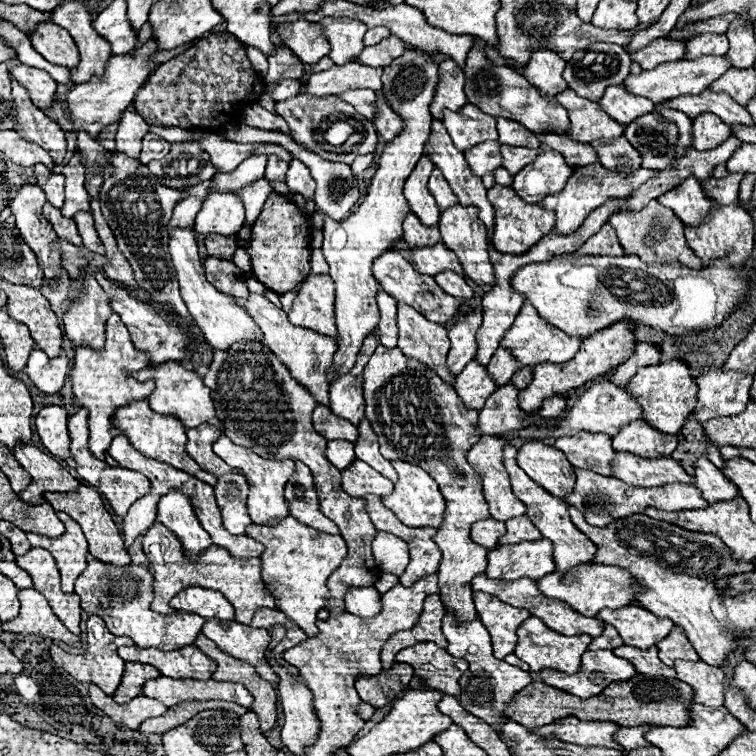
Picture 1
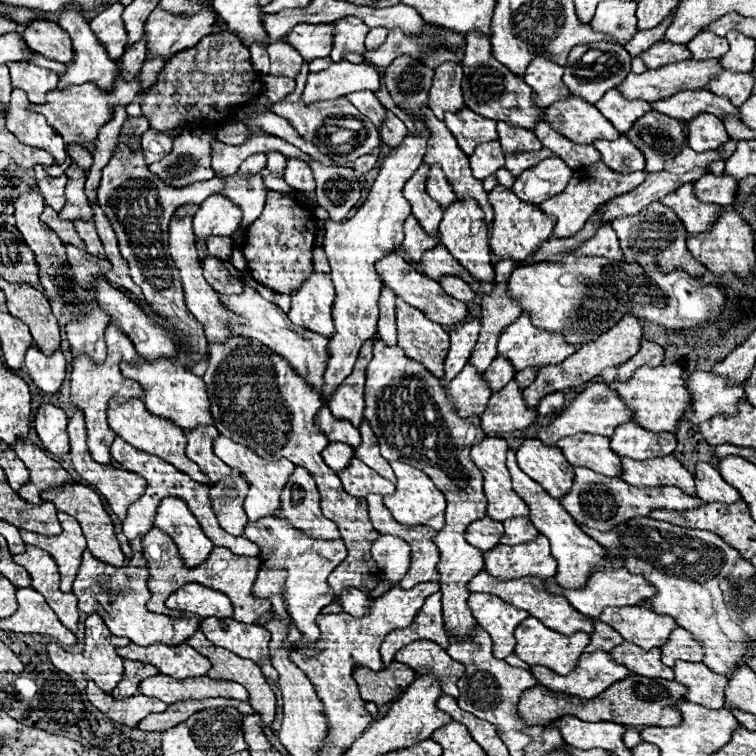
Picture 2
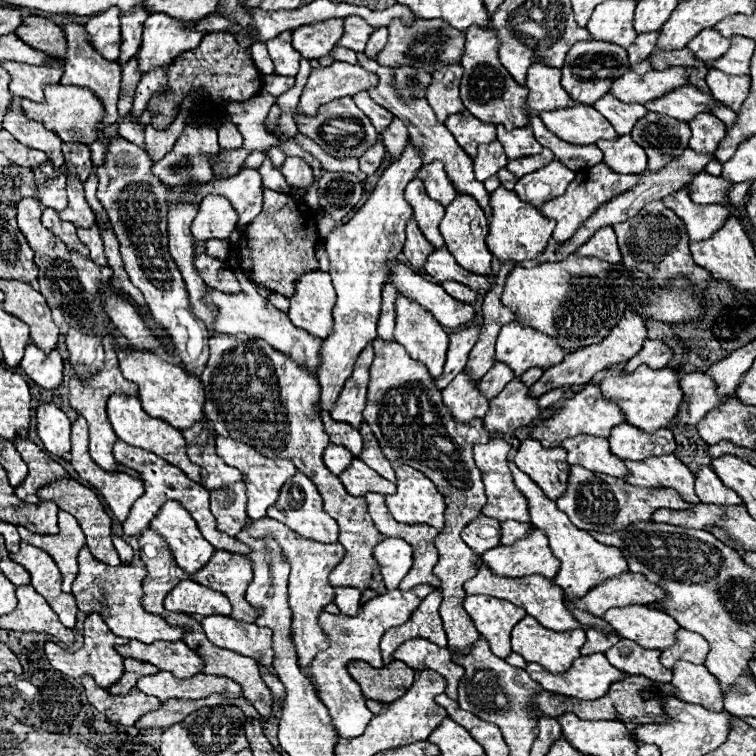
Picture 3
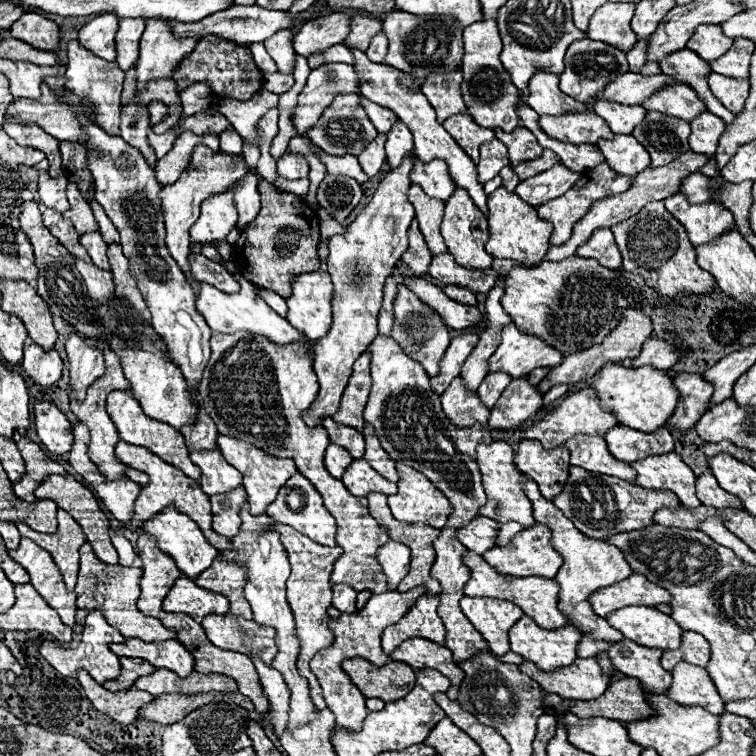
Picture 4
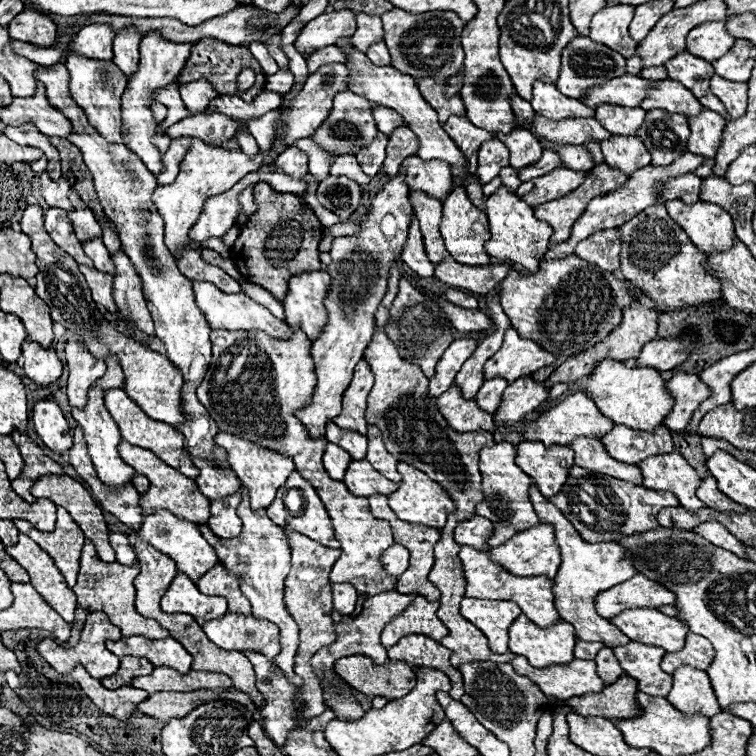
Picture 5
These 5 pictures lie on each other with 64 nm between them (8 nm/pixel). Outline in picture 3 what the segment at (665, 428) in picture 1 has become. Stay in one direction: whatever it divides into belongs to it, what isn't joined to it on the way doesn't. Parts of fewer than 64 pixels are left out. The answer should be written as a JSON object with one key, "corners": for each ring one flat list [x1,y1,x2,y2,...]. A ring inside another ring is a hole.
{"corners":[[638,366,638,370,634,370,632,374,626,374,626,376,616,374,616,376,604,378,600,382,600,390,604,398,614,400,622,408,628,424,644,432,658,432,658,428,670,428,684,398,678,372,674,368,652,370,648,366]]}

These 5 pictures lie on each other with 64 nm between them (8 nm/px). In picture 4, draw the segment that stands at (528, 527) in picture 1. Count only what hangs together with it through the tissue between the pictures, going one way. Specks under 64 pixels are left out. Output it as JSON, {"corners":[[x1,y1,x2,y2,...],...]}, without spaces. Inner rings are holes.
{"corners":[[508,522,508,524,500,524,500,530,498,530,498,538,496,542,502,542,502,544,508,544,516,534,520,534,524,530,524,526,520,526,518,522]]}

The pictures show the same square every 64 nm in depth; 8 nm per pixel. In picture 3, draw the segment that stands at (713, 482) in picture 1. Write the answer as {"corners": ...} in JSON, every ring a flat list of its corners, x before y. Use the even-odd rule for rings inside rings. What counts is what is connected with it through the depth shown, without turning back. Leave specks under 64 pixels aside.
{"corners":[[702,466,696,472,696,494,704,504,718,504,718,506,736,506,742,504,734,490,722,486,722,480,710,466]]}

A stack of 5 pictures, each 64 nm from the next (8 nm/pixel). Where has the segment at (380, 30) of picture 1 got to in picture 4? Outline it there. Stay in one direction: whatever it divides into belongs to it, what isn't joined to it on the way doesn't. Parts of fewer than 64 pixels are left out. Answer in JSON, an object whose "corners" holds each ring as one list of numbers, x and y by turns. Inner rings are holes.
{"corners":[[378,32,378,34,372,38,372,42,370,42,368,50,366,50,366,56,368,56,372,62,382,64,382,62,384,62,384,56,386,56,386,50,388,50,386,34,384,34,384,32]]}

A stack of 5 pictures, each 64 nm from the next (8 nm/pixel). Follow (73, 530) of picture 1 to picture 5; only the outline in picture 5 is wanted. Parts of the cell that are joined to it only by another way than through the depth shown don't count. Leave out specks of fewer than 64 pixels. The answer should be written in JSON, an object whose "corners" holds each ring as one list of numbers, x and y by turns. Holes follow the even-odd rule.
{"corners":[[58,506,58,520,56,520,54,532,40,532,26,520,16,520,14,524,22,534,30,536,42,550,46,550,52,556,68,588,72,588,76,584,78,566,80,566,78,558,80,558,80,550,86,538,82,530,78,528,78,524,70,518,70,514,62,506]]}

